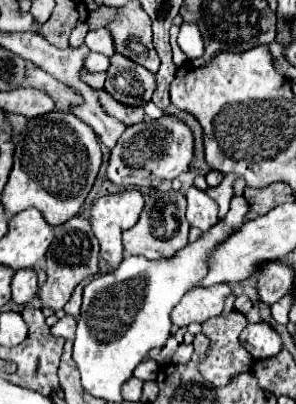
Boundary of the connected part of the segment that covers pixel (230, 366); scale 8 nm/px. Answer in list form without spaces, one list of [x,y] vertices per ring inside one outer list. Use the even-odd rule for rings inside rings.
[[[232,311],[226,317],[212,317],[212,321],[202,323],[202,333],[208,335],[208,339],[210,339],[210,351],[208,351],[206,359],[200,363],[200,373],[214,387],[226,385],[230,381],[230,377],[236,375],[236,373],[250,371],[252,357],[250,357],[250,353],[244,349],[244,345],[240,341],[240,333],[242,333],[242,329],[246,325],[248,325],[246,317],[242,313],[238,313],[238,311]]]

